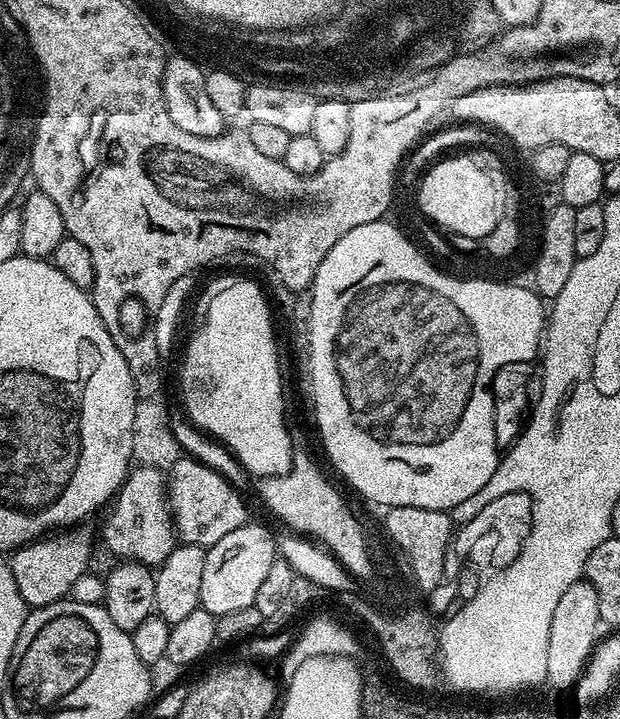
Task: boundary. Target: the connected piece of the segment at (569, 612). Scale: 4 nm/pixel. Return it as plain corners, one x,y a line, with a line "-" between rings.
586,578
575,580
562,593
562,598
558,598
554,618
550,618
550,638
546,650
547,687
575,689
577,680
596,649
600,628
602,621
598,610
598,590
594,590

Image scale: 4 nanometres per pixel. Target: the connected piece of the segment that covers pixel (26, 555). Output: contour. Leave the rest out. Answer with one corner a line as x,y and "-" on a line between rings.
72,530
67,534
52,534
47,538
34,540
31,544
17,548
11,553
10,563
14,582
18,582
18,594
22,594
29,609
50,606
65,599
71,593
74,582
78,582
78,578
82,578
82,574
89,571
88,559
92,556
92,536
88,532
76,531
80,530

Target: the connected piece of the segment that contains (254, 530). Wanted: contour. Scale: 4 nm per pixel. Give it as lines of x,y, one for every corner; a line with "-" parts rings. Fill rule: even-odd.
246,522
238,530
230,530
226,538
218,538
206,551
206,562
202,570
200,607
211,616
220,617
255,605
258,590
270,566
278,559
276,540
260,524

